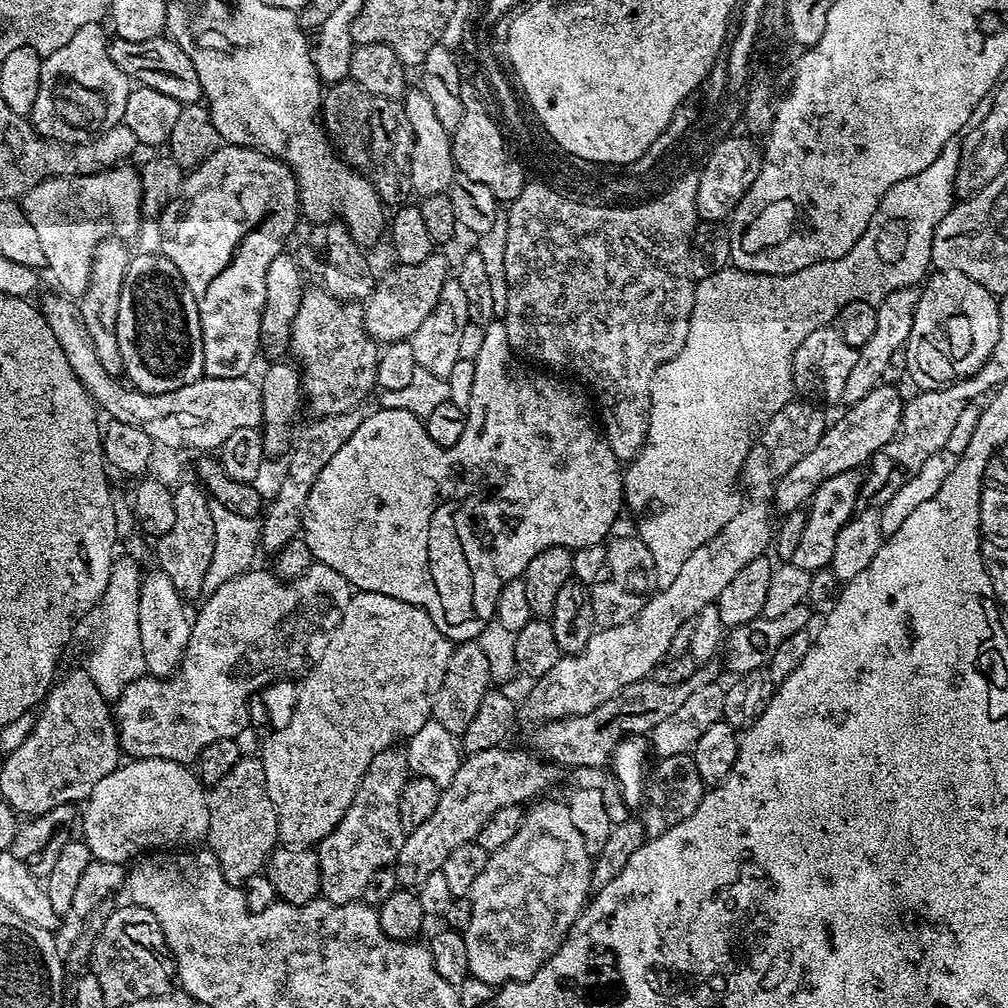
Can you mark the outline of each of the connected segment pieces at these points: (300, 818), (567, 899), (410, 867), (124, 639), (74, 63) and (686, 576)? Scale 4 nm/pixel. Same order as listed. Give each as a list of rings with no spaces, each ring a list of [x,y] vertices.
[[[357,591],[353,595],[352,601],[346,606],[346,610],[342,614],[342,622],[336,627],[332,641],[324,646],[322,658],[316,661],[311,671],[299,681],[298,706],[294,706],[294,718],[290,718],[288,725],[269,731],[259,749],[258,755],[266,770],[266,790],[270,794],[270,802],[274,802],[274,810],[280,819],[280,840],[285,845],[319,845],[320,840],[326,838],[326,834],[330,834],[330,830],[334,830],[334,826],[338,826],[342,814],[346,814],[346,810],[358,790],[360,779],[366,774],[370,762],[374,762],[374,754],[382,754],[382,750],[407,741],[408,737],[418,734],[418,730],[422,730],[425,722],[432,719],[432,707],[444,685],[446,668],[450,662],[453,647],[453,641],[445,638],[442,630],[438,630],[438,626],[434,626],[434,622],[430,622],[428,615],[418,606],[377,592]]]
[[[548,799],[533,803],[525,811],[524,820],[514,838],[489,855],[486,867],[482,869],[482,874],[478,874],[478,879],[466,897],[470,902],[470,922],[466,922],[462,931],[468,970],[472,978],[493,986],[532,980],[534,974],[538,974],[538,970],[558,950],[593,891],[594,860],[586,850],[582,834],[578,834],[578,826],[574,826],[570,818],[568,805]]]
[[[501,746],[471,753],[461,763],[454,780],[442,788],[434,814],[430,814],[422,826],[411,829],[405,835],[404,845],[394,865],[401,888],[419,889],[430,874],[440,871],[447,856],[457,846],[475,840],[478,830],[482,830],[482,826],[486,826],[486,822],[498,814],[502,806],[527,805],[543,797],[547,788],[559,782],[561,769],[557,765],[545,762],[531,751],[507,752],[506,749]]]
[[[130,557],[113,559],[102,601],[104,625],[100,628],[100,641],[97,642],[96,649],[89,654],[88,664],[86,663],[86,670],[94,686],[98,686],[104,699],[109,702],[119,700],[122,690],[126,690],[130,682],[140,679],[146,672],[142,642],[138,634],[138,594],[141,579],[142,568],[139,568]]]
[[[103,23],[82,26],[82,30],[78,30],[78,34],[70,38],[70,42],[66,42],[66,46],[43,57],[40,84],[30,113],[30,124],[35,128],[37,136],[45,140],[56,140],[59,144],[84,144],[99,132],[105,132],[110,126],[123,121],[126,98],[132,92],[134,84],[114,66],[114,62],[110,62],[110,36],[106,28],[104,33],[104,28]]]
[[[745,503],[714,539],[686,558],[682,571],[670,586],[649,595],[636,619],[622,626],[596,630],[579,655],[561,655],[554,670],[533,683],[536,685],[528,696],[529,714],[536,722],[585,716],[590,714],[590,710],[615,698],[626,686],[651,677],[655,668],[668,656],[670,641],[674,634],[678,634],[679,626],[696,617],[702,606],[715,602],[746,562],[754,562],[754,558],[769,551],[774,540],[770,508],[769,512],[764,504]]]

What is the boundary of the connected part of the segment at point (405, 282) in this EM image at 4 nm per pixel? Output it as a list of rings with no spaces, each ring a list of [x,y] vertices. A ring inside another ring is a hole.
[[[433,254],[422,262],[413,264],[397,263],[380,281],[375,281],[374,287],[366,297],[363,305],[363,326],[368,335],[377,341],[404,340],[407,341],[426,322],[426,314],[434,310],[438,302],[438,294],[442,294],[442,286],[450,279],[448,260],[439,254]]]

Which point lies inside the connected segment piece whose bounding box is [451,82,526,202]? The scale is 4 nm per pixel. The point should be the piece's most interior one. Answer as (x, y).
(476, 143)

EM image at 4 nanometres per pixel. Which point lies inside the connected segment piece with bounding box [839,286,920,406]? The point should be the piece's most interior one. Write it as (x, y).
(895, 312)

